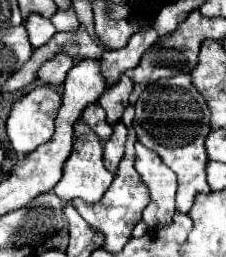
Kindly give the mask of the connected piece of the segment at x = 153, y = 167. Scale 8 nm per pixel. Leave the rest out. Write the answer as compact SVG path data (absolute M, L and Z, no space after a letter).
M141 142L135 144L135 170L139 172L143 184L149 188L149 196L151 202L143 212L143 220L147 222L147 226L153 228L161 228L165 224L169 224L173 212L175 212L175 192L177 192L177 180L175 180L175 172L171 172L161 158L147 150Z

